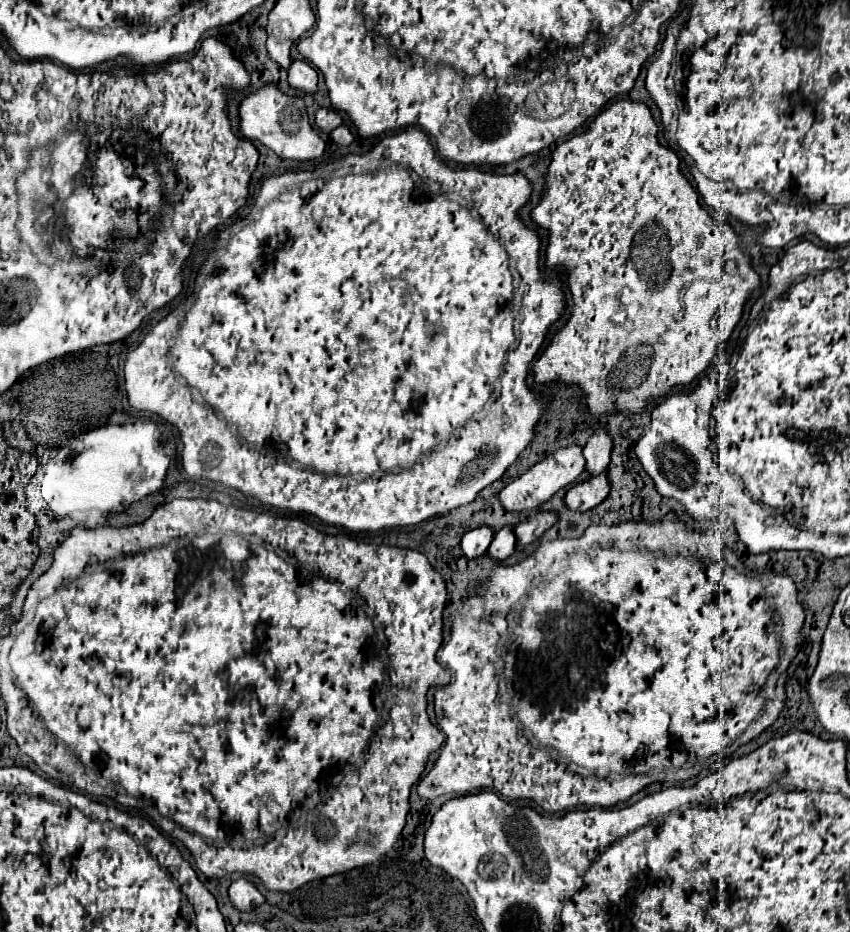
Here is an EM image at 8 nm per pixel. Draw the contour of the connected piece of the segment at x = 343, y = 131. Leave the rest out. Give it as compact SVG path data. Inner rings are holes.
M344 124L338 126L336 130L332 130L332 132L330 132L330 138L332 138L338 146L350 146L352 140L354 140L354 138L352 138L352 132L350 132L348 126L344 126Z

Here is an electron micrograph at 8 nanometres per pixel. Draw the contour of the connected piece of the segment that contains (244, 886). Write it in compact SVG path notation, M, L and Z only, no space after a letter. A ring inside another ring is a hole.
M238 878L236 882L230 884L230 900L238 910L252 910L254 906L264 904L264 896L258 892L258 888L246 880L246 878Z

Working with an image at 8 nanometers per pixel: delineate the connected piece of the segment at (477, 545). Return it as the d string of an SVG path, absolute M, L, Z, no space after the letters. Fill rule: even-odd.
M480 526L480 528L468 530L462 536L462 550L468 558L482 556L482 554L486 554L492 538L494 538L494 530L490 526Z

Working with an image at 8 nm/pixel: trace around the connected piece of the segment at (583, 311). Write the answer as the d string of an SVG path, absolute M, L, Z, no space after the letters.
M620 100L608 106L602 114L598 114L588 128L582 134L576 134L562 142L552 156L552 164L548 166L548 176L546 176L546 192L542 202L532 210L532 220L546 228L550 232L550 244L548 244L548 258L546 264L550 268L554 266L564 266L568 270L568 286L572 292L572 314L566 326L554 336L552 344L544 350L544 354L536 360L534 364L534 380L538 384L546 384L552 380L562 380L566 384L578 384L584 390L584 406L594 414L602 416L614 410L628 410L628 412L640 412L644 410L644 404L650 398L664 396L666 392L672 390L672 386L680 384L690 384L698 374L702 374L712 358L716 356L716 348L720 342L728 340L734 326L740 322L744 302L750 296L750 292L756 292L760 288L760 276L752 270L748 256L736 246L738 236L726 222L716 222L710 218L710 214L698 206L698 194L690 186L690 182L684 178L680 172L680 160L678 156L660 146L656 140L658 134L658 124L654 122L650 110L642 102L630 102L630 100Z

